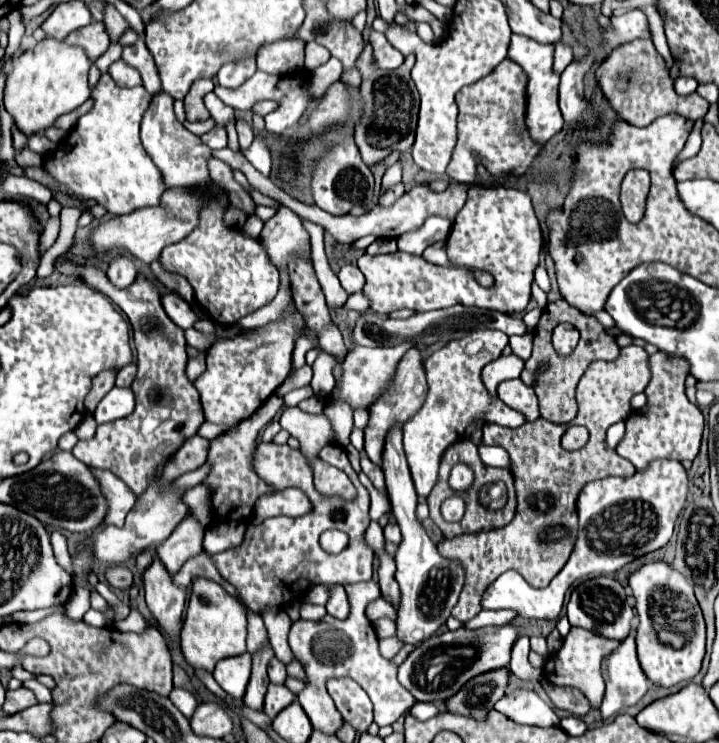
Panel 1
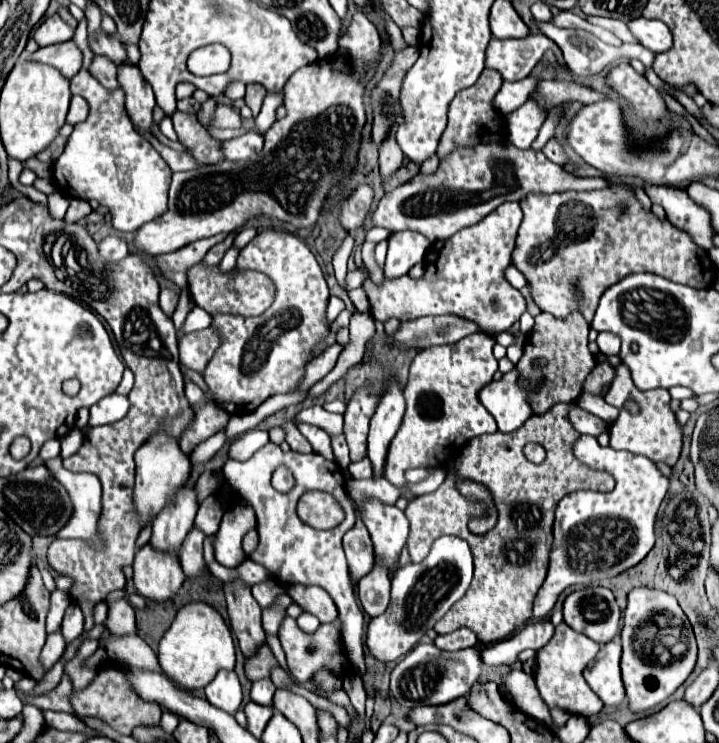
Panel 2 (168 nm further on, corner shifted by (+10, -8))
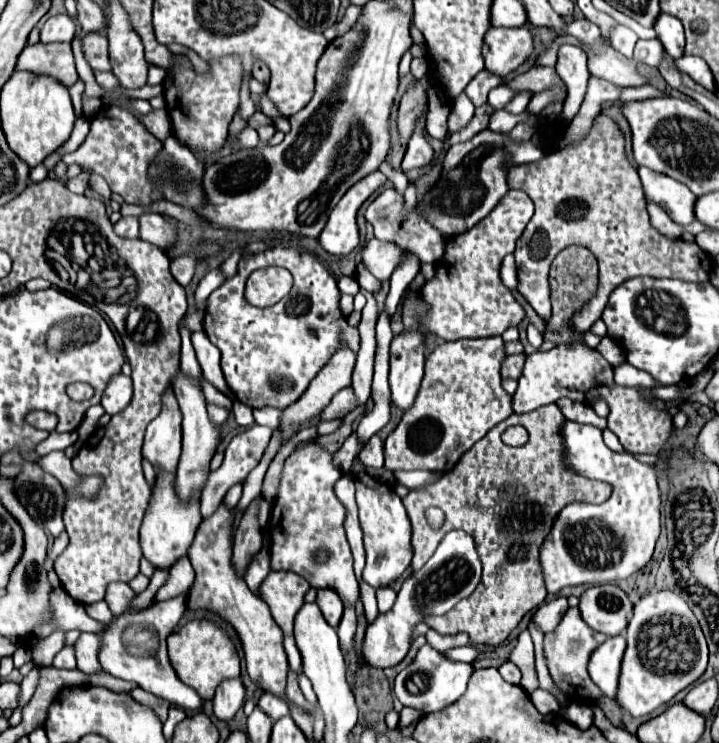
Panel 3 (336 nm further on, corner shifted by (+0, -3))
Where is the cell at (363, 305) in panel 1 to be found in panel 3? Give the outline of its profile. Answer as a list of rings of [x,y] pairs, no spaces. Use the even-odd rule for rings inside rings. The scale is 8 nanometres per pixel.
[[[363,265],[357,267],[357,281],[359,281],[359,285],[361,285],[363,289],[367,289],[367,291],[371,291],[371,293],[377,293],[377,291],[381,289],[381,281],[377,281]]]

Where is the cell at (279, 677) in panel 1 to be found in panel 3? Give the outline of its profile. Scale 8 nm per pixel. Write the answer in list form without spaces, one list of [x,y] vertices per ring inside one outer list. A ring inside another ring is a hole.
[[[265,691],[265,693],[261,695],[261,699],[259,699],[257,705],[259,705],[273,721],[289,715],[289,705],[285,703],[285,699],[279,697],[279,695],[275,695],[275,693],[269,693],[269,691]]]

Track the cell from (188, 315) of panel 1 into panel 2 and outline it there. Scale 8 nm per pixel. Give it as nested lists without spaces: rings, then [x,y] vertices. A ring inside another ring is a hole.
[[[165,288],[165,290],[161,290],[161,294],[159,294],[159,306],[163,308],[163,312],[167,312],[167,314],[173,314],[173,310],[175,310],[175,306],[177,306],[177,292],[175,290],[169,290],[169,288]]]

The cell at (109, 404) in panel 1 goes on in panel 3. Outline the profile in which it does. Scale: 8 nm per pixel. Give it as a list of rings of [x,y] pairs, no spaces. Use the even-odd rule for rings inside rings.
[[[117,375],[107,385],[107,391],[103,393],[101,405],[103,405],[107,415],[117,415],[117,413],[123,411],[123,407],[127,407],[131,403],[131,395],[133,395],[131,379],[125,377],[125,375]]]

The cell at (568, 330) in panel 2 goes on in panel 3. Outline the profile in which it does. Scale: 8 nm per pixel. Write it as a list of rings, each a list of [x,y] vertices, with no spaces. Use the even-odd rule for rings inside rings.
[[[567,247],[555,257],[555,261],[551,265],[551,273],[549,273],[549,283],[551,283],[553,313],[545,325],[545,335],[543,335],[545,341],[551,341],[555,347],[573,345],[573,343],[585,345],[585,341],[583,341],[585,333],[571,327],[571,319],[573,319],[571,315],[577,315],[581,311],[581,307],[597,291],[597,259],[585,247]]]

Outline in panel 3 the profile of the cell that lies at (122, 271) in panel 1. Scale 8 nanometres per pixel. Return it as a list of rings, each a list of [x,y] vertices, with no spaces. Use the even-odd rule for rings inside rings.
[[[121,217],[121,221],[115,223],[115,233],[125,239],[137,239],[139,237],[137,217]]]

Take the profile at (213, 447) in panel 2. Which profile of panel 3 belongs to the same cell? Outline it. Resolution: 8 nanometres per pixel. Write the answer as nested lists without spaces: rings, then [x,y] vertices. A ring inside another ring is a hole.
[[[233,401],[233,415],[235,415],[235,421],[241,425],[241,427],[249,427],[249,425],[253,425],[255,421],[253,421],[253,413],[251,413],[251,409],[247,407],[247,405],[241,405],[239,401]]]

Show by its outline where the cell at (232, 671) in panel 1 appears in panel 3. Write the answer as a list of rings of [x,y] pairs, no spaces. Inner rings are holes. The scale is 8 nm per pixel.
[[[239,677],[221,681],[221,685],[217,687],[217,693],[213,697],[213,711],[215,711],[217,719],[221,719],[221,721],[233,719],[235,713],[243,707],[245,697],[247,697],[247,691]]]

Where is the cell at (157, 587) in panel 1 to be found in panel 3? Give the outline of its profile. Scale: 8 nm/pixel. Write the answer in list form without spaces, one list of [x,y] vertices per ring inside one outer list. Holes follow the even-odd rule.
[[[157,473],[157,483],[151,495],[151,507],[147,509],[141,527],[141,551],[143,557],[155,569],[171,569],[177,561],[187,557],[189,547],[199,529],[199,503],[195,503],[195,507],[179,507],[179,501],[175,499],[175,487],[171,487],[171,479],[175,479],[175,475]]]

